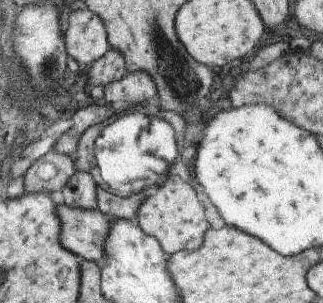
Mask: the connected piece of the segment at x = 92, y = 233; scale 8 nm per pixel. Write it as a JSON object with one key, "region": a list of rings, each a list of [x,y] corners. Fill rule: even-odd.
{"region":[[[61,202],[56,208],[56,218],[60,218],[60,246],[80,260],[104,266],[104,236],[112,220],[103,218],[96,209],[75,208]]]}

